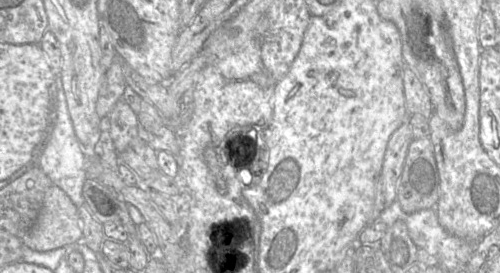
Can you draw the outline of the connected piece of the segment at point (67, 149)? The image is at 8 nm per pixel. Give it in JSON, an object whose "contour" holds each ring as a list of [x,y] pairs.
{"contour":[[[60,76],[55,77],[56,102],[54,122],[51,134],[37,160],[42,170],[50,177],[53,184],[63,189],[78,207],[84,203],[83,186],[87,179],[87,150],[78,140],[66,101],[66,96]]]}

